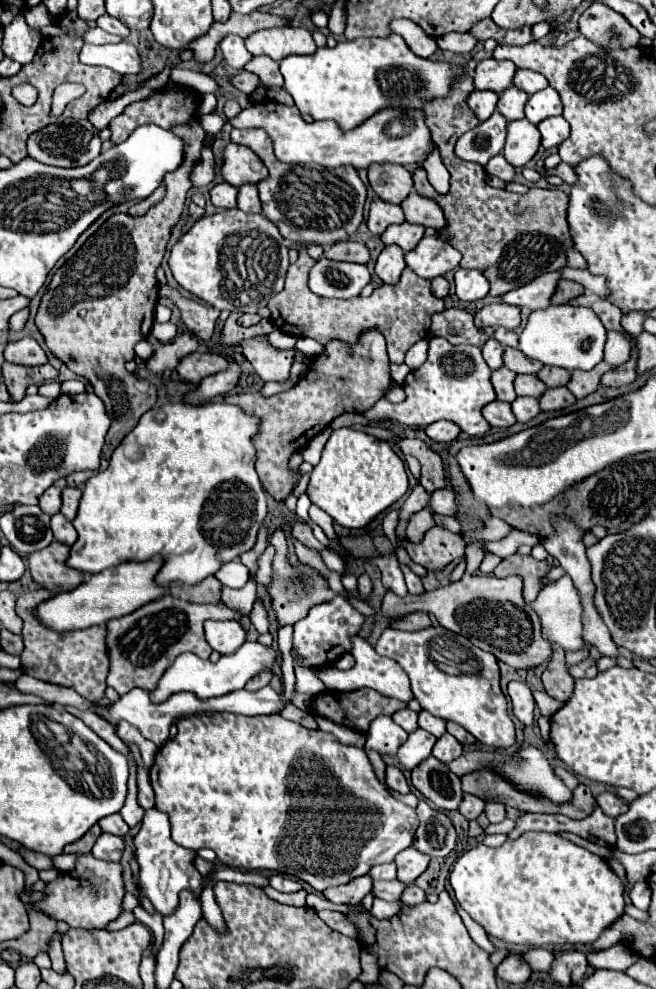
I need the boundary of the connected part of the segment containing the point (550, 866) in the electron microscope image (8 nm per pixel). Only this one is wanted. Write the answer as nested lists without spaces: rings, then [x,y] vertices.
[[[527,832],[497,848],[479,844],[455,862],[449,882],[461,908],[481,924],[487,934],[521,946],[593,944],[625,912],[623,882],[607,860],[549,832]]]

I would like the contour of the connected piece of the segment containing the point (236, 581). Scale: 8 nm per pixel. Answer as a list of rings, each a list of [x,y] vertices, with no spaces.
[[[235,560],[235,562],[229,562],[227,566],[221,566],[221,570],[219,570],[215,576],[217,576],[225,586],[239,590],[239,588],[243,588],[243,586],[247,584],[247,580],[249,580],[249,568],[247,568],[243,562]]]

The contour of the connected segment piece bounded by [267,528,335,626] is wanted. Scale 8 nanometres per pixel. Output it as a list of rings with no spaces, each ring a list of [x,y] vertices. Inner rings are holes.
[[[275,530],[271,536],[271,544],[275,546],[277,554],[275,554],[275,582],[271,586],[267,586],[271,598],[273,598],[273,610],[277,616],[277,624],[285,626],[285,624],[295,624],[299,618],[303,618],[303,614],[307,614],[307,610],[319,602],[331,600],[335,596],[335,592],[325,584],[323,576],[319,576],[315,570],[301,566],[301,568],[293,568],[287,562],[287,542],[283,536],[283,530]]]

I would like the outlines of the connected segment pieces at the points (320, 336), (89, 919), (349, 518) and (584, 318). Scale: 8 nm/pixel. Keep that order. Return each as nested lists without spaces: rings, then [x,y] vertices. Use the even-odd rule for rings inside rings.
[[[307,248],[299,250],[299,260],[289,266],[285,288],[267,302],[267,308],[271,310],[271,322],[277,328],[285,328],[285,332],[293,336],[307,336],[317,340],[319,344],[327,344],[331,338],[339,340],[351,340],[365,330],[365,328],[377,328],[387,340],[387,352],[389,360],[393,364],[403,364],[405,352],[421,338],[427,338],[431,314],[443,310],[443,300],[435,298],[429,288],[429,280],[419,278],[411,268],[405,268],[401,274],[401,280],[393,286],[383,284],[369,298],[353,298],[353,300],[331,300],[315,296],[309,286],[309,270],[315,266],[317,260],[313,260],[307,254]],[[279,312],[279,318],[275,314]]]
[[[81,854],[73,874],[61,874],[57,882],[49,882],[45,894],[45,900],[37,902],[37,906],[51,918],[65,920],[71,928],[105,928],[107,922],[121,914],[121,898],[125,894],[121,864],[99,862],[91,854]]]
[[[339,428],[339,430],[331,432],[331,436],[329,436],[325,448],[323,448],[321,462],[313,468],[311,480],[309,480],[309,486],[307,486],[307,494],[309,494],[311,502],[317,504],[319,508],[323,508],[337,524],[341,524],[345,528],[363,528],[379,512],[383,512],[393,502],[397,502],[405,492],[407,492],[405,464],[393,452],[389,442],[385,442],[385,440],[379,442],[375,436],[353,430],[353,428]]]
[[[571,304],[535,310],[531,312],[527,326],[519,336],[519,348],[533,360],[549,366],[559,366],[565,370],[591,370],[603,360],[603,346],[607,340],[607,330],[599,316],[591,308],[575,308]]]

